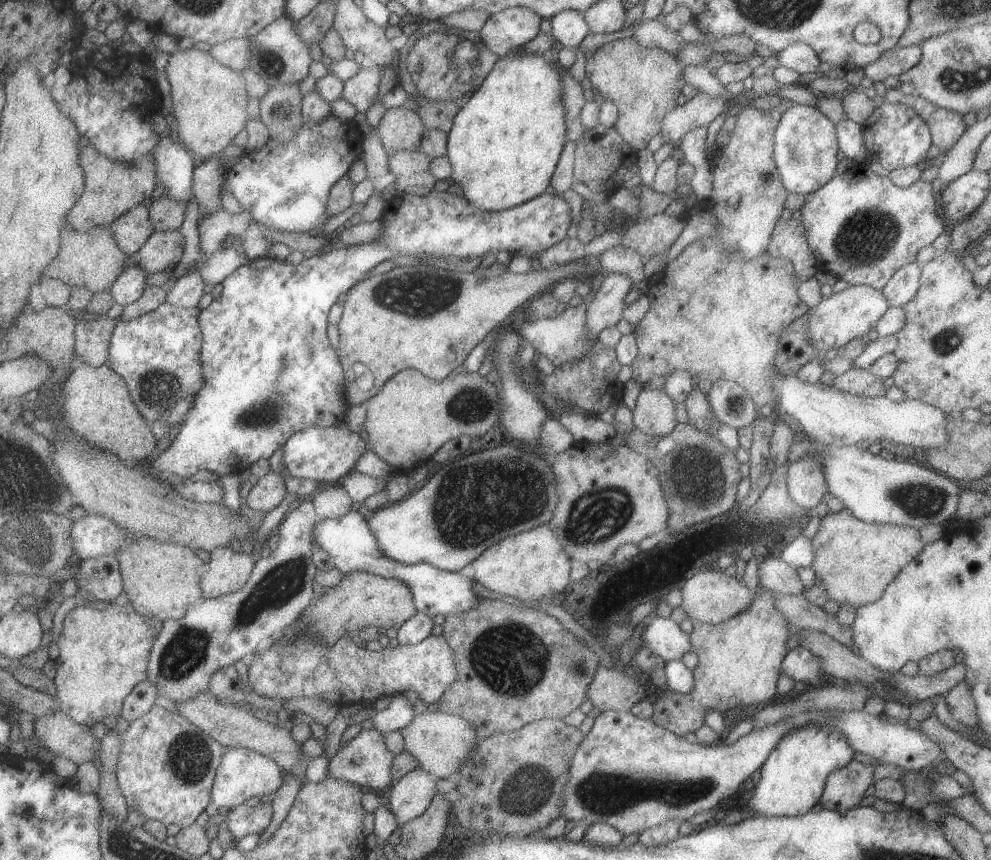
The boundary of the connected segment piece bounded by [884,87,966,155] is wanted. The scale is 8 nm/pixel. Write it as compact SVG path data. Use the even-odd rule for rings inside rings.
M891 87L887 89L884 101L910 107L927 124L931 144L938 148L941 155L946 153L966 130L963 115L934 106L921 96L905 95L898 88Z

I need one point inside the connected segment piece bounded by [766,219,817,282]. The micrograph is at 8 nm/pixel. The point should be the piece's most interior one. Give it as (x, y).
(788, 240)

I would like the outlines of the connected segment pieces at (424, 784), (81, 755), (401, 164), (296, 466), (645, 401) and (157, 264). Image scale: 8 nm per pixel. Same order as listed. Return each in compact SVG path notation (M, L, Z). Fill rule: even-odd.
M419 767L407 772L391 785L386 805L397 826L420 816L436 794L436 779Z
M60 711L35 717L33 734L45 750L76 765L87 760L95 761L99 755L100 742L93 739L89 727L76 724Z
M397 150L386 157L388 172L395 176L397 195L425 196L432 192L431 188L437 180L429 174L429 157L420 151L405 150Z
M337 422L326 428L311 426L291 434L283 444L282 461L289 476L314 480L319 485L337 484L343 476L353 471L355 462L367 450L368 442L357 432L349 431L345 422Z
M641 390L632 415L633 427L651 437L669 435L678 424L674 402L659 390Z
M177 229L154 231L135 254L125 258L123 270L129 264L137 264L147 273L173 270L180 261L183 246L183 236Z

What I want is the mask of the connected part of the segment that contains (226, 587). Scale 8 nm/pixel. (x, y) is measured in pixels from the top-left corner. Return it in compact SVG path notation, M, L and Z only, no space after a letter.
M229 546L213 548L209 552L209 562L206 564L206 571L202 574L201 580L199 580L202 598L216 598L243 588L243 584L247 582L247 578L249 578L254 566L251 556L252 552L234 552Z

